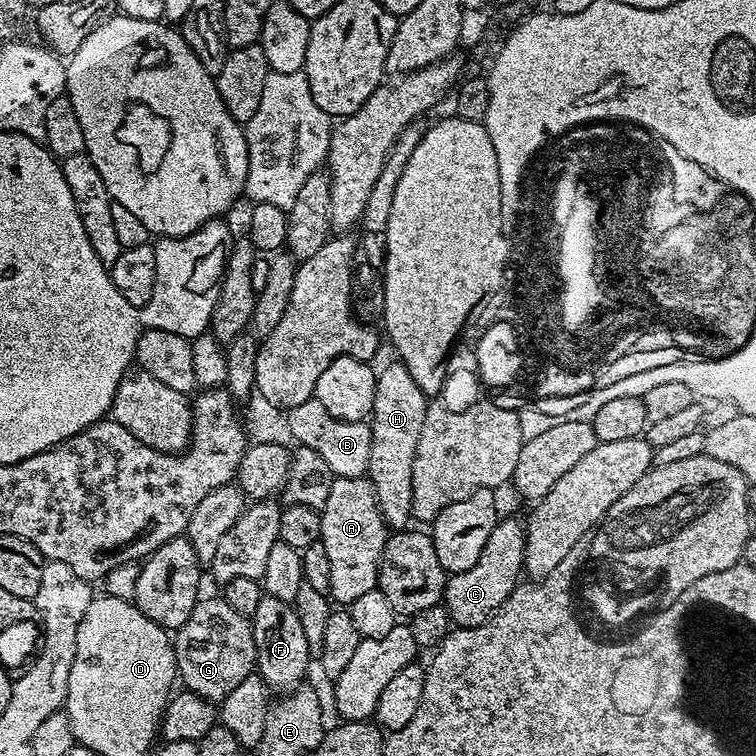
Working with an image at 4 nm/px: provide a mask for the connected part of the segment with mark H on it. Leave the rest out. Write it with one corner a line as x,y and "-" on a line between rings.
393,362
377,371
374,406
370,417
370,462
366,475
376,491
382,518
392,530
404,530
413,523
414,454
418,450
422,422
426,422
429,406
429,397
418,390
418,382
414,382
413,375
404,364

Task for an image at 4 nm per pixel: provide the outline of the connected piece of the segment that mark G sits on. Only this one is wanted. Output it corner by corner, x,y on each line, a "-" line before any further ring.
223,598
197,600
190,618
175,633
174,647
179,683
187,691
213,702
224,700
256,668
252,621

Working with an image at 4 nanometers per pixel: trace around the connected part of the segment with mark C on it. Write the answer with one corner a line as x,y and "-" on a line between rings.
497,519
494,530
490,530
490,538
486,538
486,546
482,546
482,554
470,570
451,573
444,586
442,601
448,609
453,625
457,628
473,628
482,626
492,615
504,607
506,598
521,583
524,571
524,555
526,554
525,525
516,520

